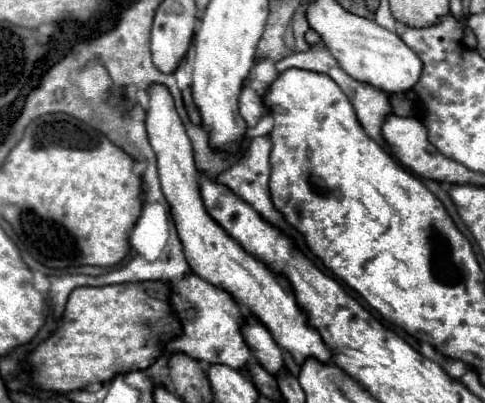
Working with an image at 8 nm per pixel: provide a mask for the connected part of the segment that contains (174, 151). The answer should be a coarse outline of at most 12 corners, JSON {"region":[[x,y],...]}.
{"region":[[169,89],[145,117],[191,269],[231,293],[297,363],[331,361],[289,281],[205,211]]}

